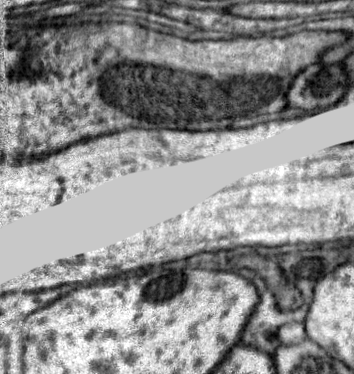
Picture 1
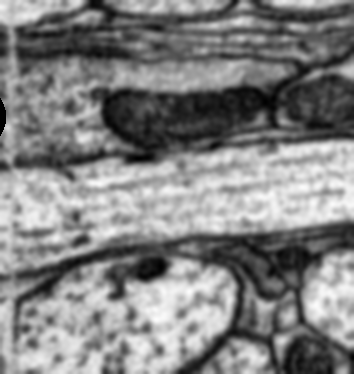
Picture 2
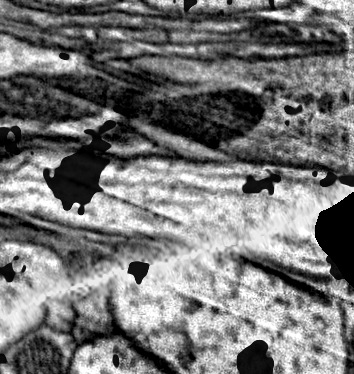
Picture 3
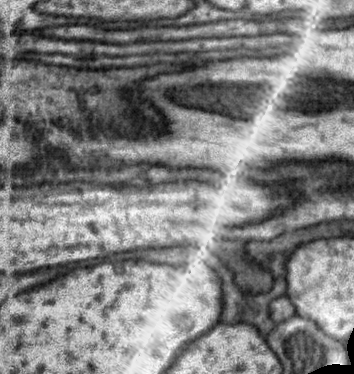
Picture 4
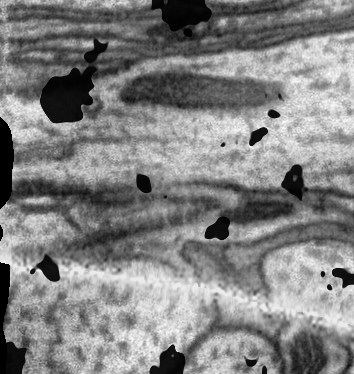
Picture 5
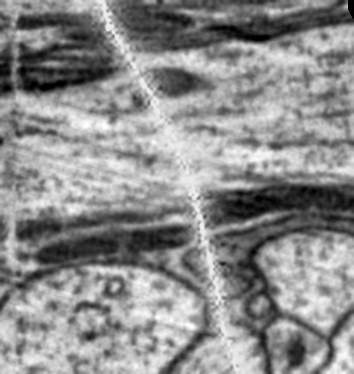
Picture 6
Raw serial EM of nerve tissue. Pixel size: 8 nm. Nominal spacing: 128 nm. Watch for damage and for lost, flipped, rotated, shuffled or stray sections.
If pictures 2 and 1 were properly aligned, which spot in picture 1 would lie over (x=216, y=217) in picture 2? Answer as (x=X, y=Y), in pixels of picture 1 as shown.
(x=223, y=232)

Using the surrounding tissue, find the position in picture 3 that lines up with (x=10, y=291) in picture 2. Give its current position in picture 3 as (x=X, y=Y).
(x=335, y=294)

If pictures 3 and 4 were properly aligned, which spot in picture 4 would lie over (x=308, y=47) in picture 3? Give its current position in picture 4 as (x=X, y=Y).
(x=50, y=55)

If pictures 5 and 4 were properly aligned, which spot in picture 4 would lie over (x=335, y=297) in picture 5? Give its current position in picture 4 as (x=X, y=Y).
(x=346, y=290)

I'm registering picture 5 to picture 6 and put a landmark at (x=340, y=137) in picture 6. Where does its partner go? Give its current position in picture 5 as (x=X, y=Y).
(x=336, y=145)

